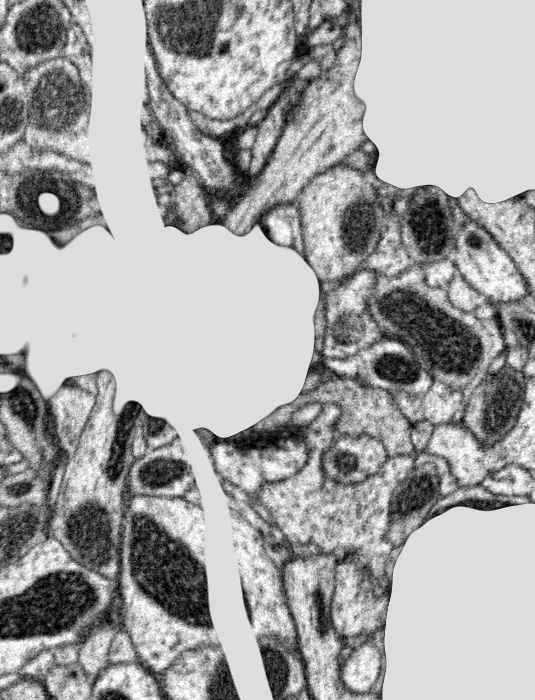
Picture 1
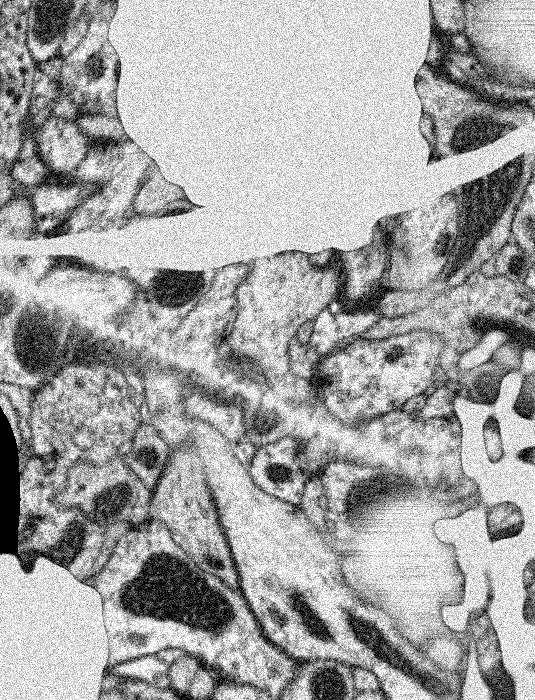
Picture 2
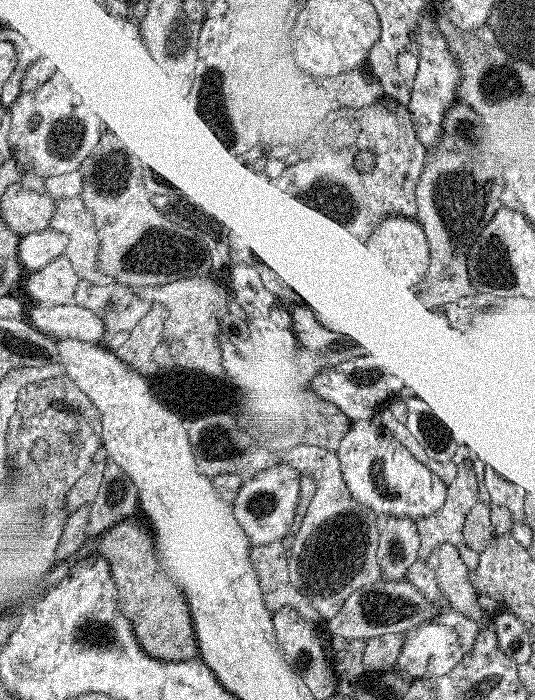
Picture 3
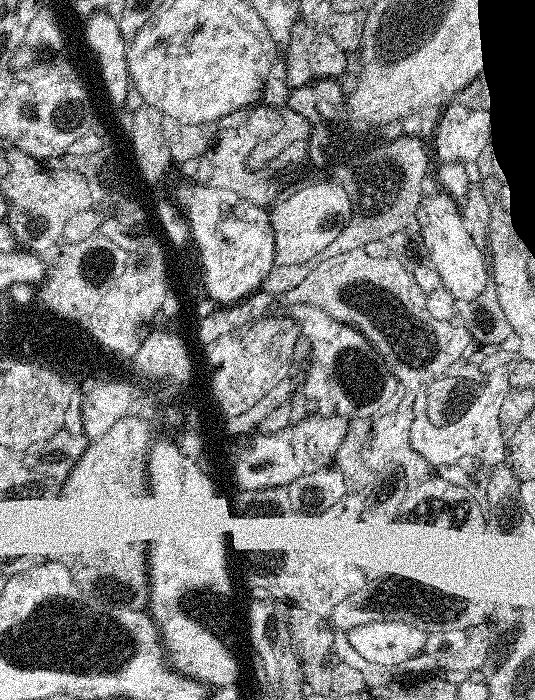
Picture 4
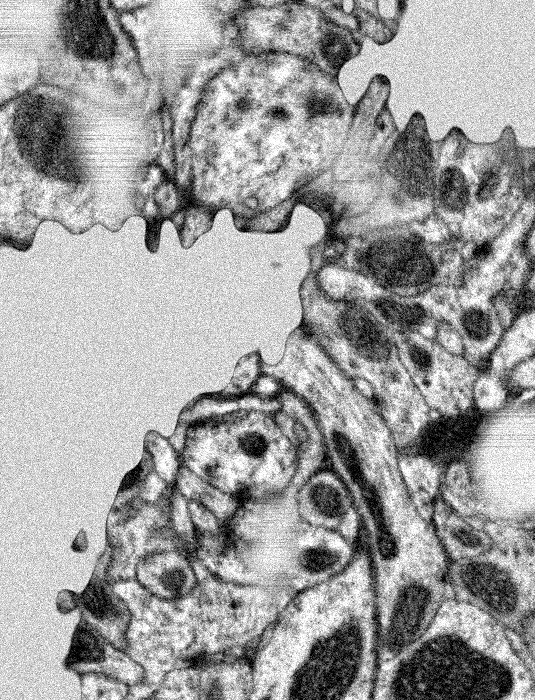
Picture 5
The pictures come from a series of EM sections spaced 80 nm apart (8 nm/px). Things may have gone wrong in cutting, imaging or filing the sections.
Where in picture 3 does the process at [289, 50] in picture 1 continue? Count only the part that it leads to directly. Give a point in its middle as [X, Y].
[333, 30]

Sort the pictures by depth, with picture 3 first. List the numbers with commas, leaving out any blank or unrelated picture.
3, 2, 4, 5, 1

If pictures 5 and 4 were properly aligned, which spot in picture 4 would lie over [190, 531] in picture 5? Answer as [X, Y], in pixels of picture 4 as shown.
[279, 449]

